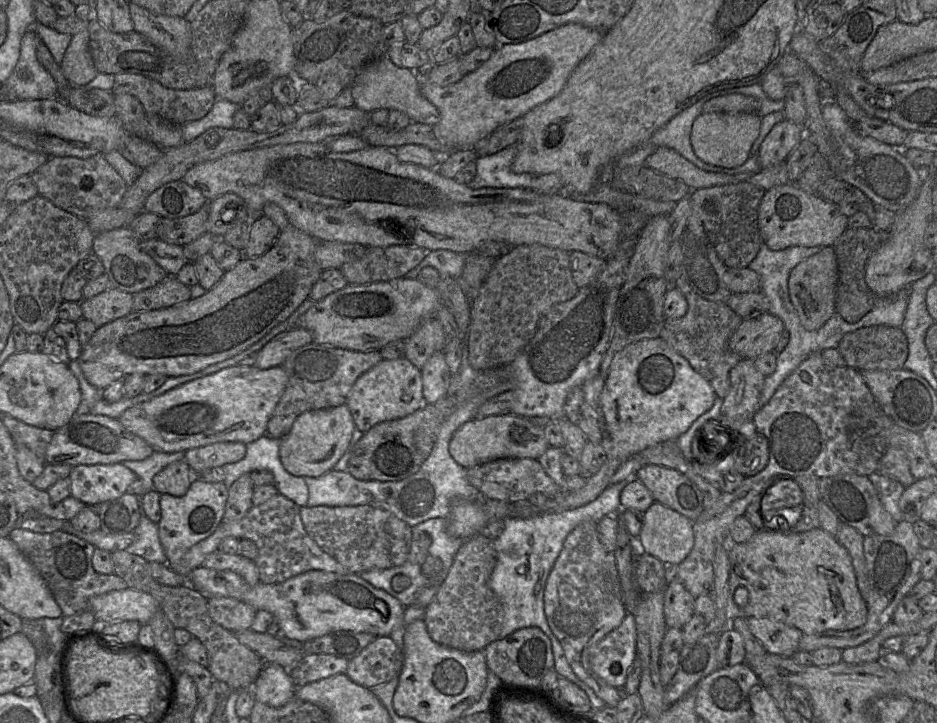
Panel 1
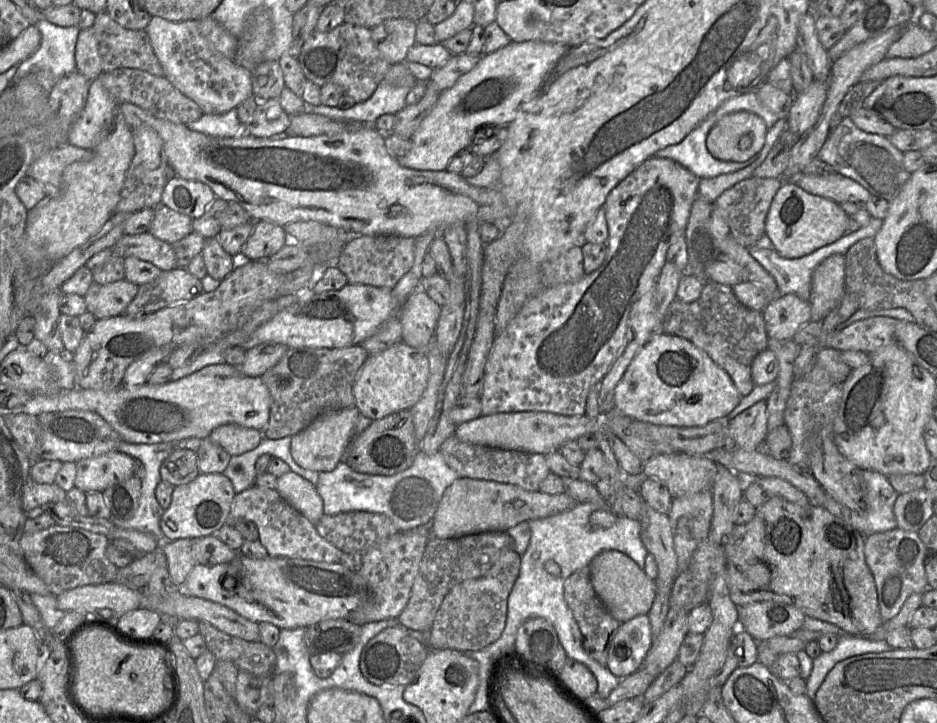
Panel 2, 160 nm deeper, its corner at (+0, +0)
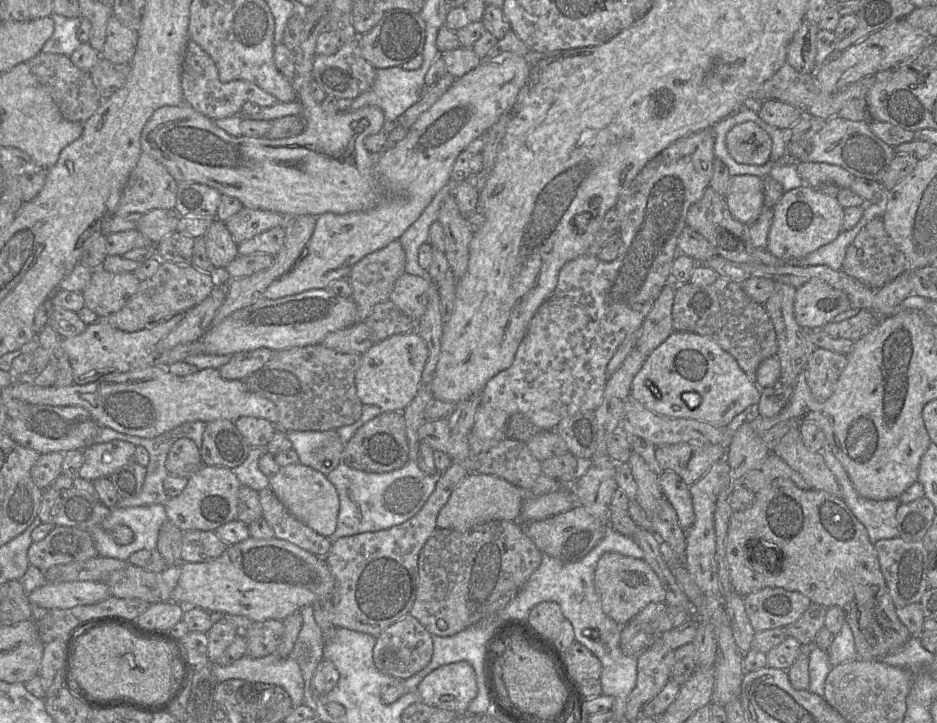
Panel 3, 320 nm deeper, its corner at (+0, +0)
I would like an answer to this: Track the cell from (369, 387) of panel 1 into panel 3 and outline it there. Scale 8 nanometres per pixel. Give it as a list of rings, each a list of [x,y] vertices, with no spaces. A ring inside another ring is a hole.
[[[416,331],[395,334],[375,343],[361,355],[355,374],[356,393],[363,405],[375,405],[382,412],[402,412],[417,393],[427,360],[425,342]]]

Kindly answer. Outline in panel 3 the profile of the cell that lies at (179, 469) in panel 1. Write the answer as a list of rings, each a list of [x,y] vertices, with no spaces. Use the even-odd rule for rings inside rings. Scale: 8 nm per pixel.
[[[177,438],[170,447],[166,469],[170,475],[189,478],[204,464],[196,444],[188,438]]]

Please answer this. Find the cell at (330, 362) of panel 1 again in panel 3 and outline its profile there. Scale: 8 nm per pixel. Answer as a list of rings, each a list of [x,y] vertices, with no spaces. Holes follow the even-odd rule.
[[[321,344],[292,347],[274,351],[270,360],[261,368],[241,380],[247,389],[271,400],[278,411],[275,430],[291,431],[328,431],[355,423],[362,412],[355,387],[355,374],[360,366],[360,355],[340,353]]]

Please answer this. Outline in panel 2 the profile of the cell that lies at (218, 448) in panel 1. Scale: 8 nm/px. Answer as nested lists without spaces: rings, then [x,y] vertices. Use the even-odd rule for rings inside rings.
[[[236,424],[219,426],[209,435],[212,442],[219,444],[231,456],[255,449],[263,438],[263,431]]]

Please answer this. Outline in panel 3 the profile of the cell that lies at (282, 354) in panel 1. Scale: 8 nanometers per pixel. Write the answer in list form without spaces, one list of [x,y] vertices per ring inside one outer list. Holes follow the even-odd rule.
[[[259,348],[233,354],[230,360],[218,370],[226,380],[243,380],[252,372],[261,368],[273,356],[274,351]]]

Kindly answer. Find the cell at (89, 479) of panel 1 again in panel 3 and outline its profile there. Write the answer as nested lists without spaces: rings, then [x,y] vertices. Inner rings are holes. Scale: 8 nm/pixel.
[[[122,440],[94,443],[83,450],[78,477],[94,481],[109,478],[120,467],[135,461],[135,445]]]

